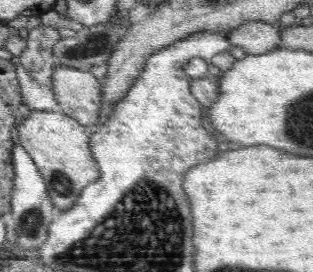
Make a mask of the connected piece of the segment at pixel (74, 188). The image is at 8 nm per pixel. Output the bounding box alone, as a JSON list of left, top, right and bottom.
[17,110,100,213]

